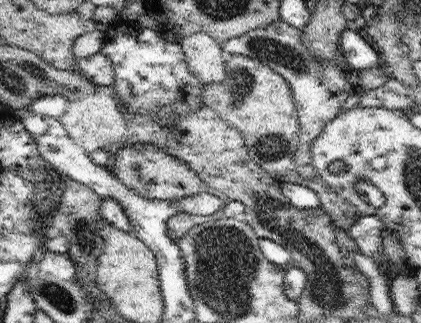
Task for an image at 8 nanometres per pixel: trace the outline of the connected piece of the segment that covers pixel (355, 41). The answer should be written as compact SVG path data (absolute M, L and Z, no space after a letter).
M345 29L339 41L340 61L346 62L358 72L378 67L379 51L363 35L363 31Z

